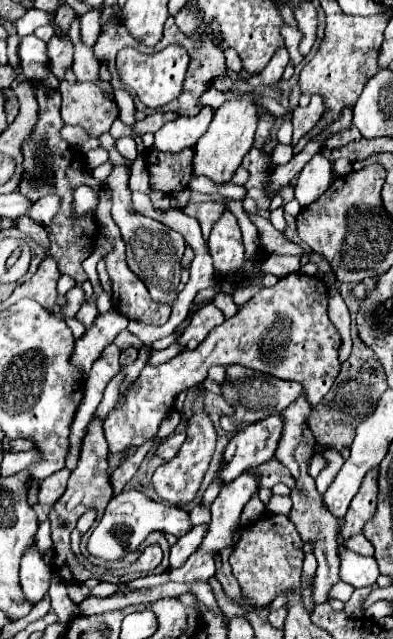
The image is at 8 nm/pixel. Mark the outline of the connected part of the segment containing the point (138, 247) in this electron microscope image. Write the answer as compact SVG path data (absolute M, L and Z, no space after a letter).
M115 165L111 175L107 177L105 185L111 189L113 193L113 209L111 209L111 217L117 223L121 237L127 245L127 265L129 269L141 277L141 281L145 283L145 287L149 289L151 297L155 301L161 303L173 303L173 299L177 297L177 285L179 285L179 277L181 277L181 267L179 261L183 257L185 251L185 239L181 233L161 225L155 219L149 219L141 213L137 213L131 207L131 189L129 189L129 167L127 165Z

